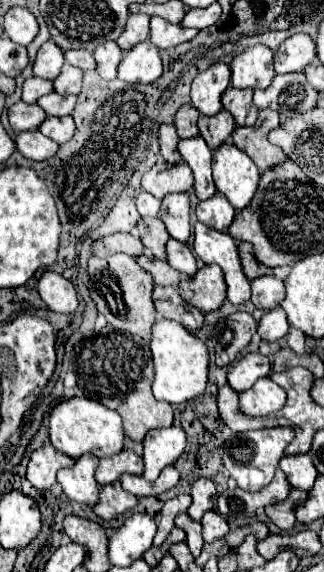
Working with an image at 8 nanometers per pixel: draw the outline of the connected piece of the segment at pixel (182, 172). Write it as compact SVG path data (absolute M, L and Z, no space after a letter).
M157 162L143 174L141 186L155 198L163 198L171 192L189 192L193 188L193 172L187 164Z

